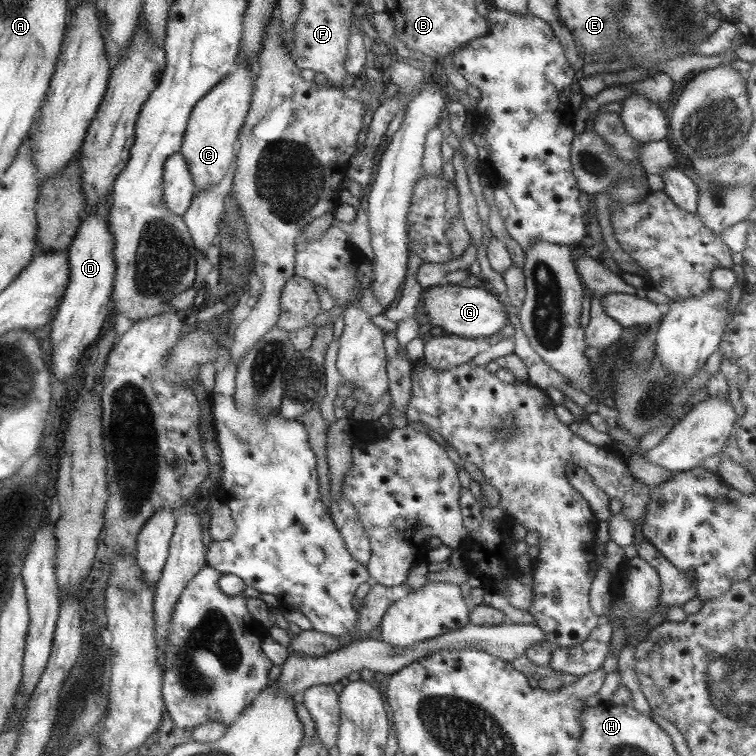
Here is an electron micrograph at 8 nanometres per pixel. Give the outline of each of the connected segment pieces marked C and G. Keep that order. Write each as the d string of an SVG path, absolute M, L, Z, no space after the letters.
M237 60L236 70L215 83L215 86L193 105L189 113L179 153L185 158L196 192L207 190L207 186L227 179L233 169L238 134L251 102L256 71L256 65L243 65Z
M443 282L422 289L420 300L423 302L423 310L431 326L439 326L443 328L445 334L453 334L461 338L491 336L509 320L502 302L482 287L465 287Z

